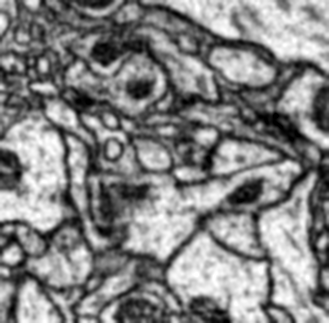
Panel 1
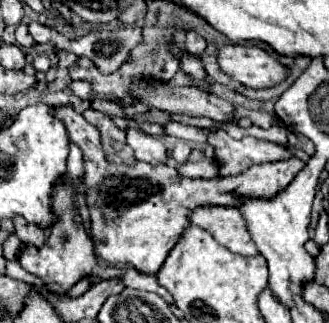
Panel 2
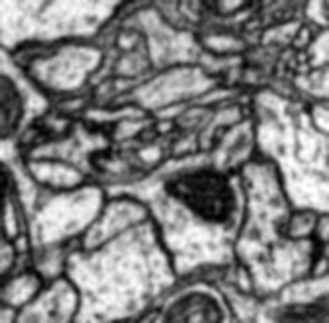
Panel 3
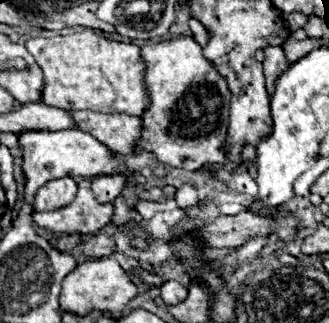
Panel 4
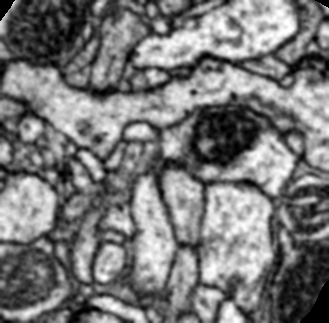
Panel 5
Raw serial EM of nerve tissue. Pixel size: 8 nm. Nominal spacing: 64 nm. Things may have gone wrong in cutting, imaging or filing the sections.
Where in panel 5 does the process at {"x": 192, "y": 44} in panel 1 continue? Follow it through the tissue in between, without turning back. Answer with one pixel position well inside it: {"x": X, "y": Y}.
{"x": 29, "y": 128}

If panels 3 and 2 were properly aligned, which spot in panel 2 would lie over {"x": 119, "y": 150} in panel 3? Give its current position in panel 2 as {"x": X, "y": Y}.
{"x": 209, "y": 150}

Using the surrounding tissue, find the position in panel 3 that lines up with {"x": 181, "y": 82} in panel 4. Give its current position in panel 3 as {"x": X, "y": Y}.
{"x": 207, "y": 230}

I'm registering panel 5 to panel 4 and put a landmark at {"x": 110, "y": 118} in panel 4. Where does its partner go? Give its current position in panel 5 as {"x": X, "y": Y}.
{"x": 197, "y": 223}

